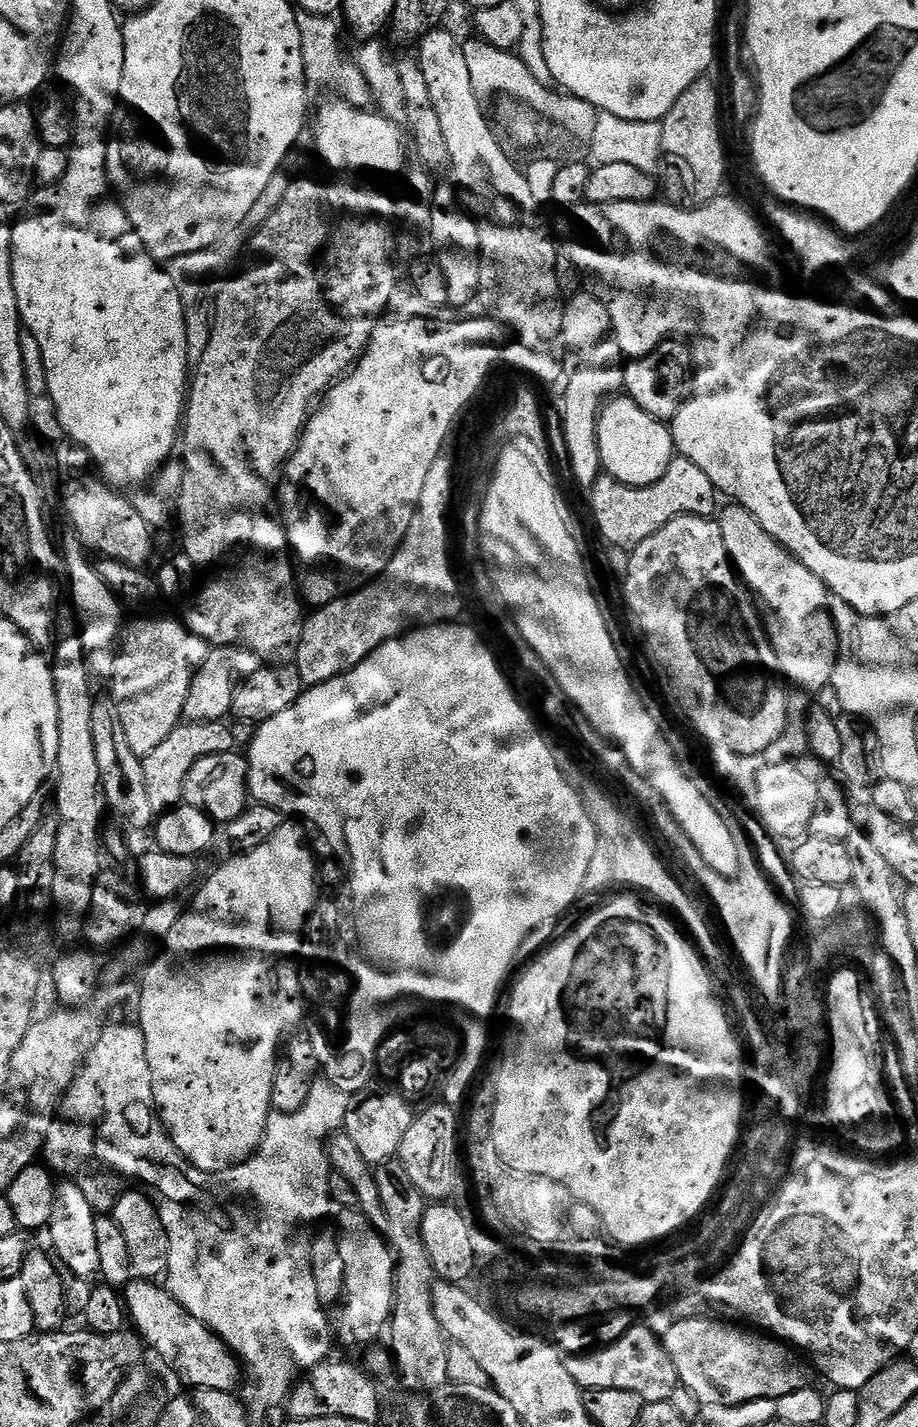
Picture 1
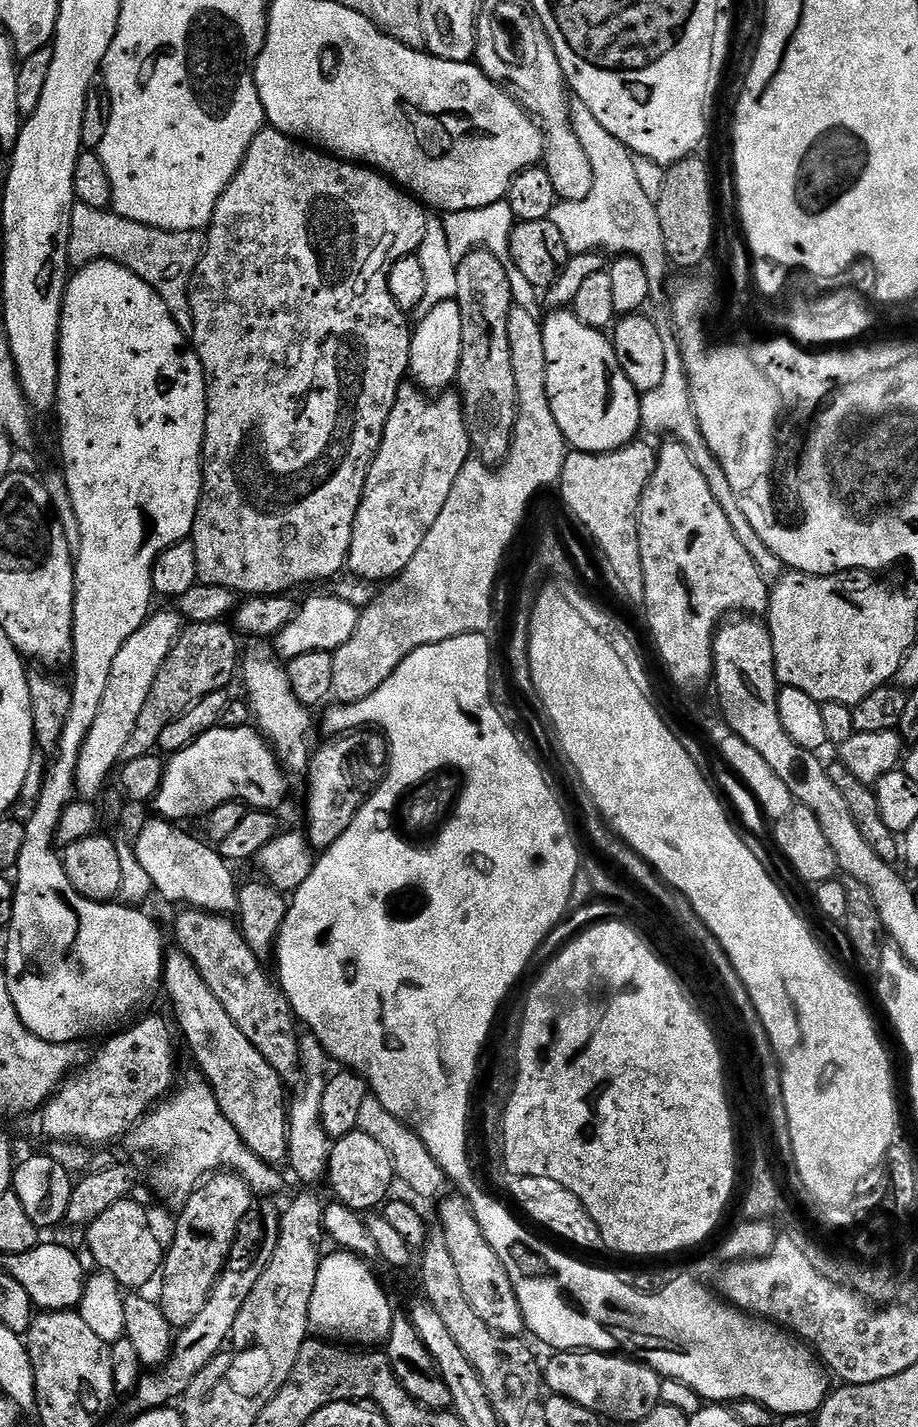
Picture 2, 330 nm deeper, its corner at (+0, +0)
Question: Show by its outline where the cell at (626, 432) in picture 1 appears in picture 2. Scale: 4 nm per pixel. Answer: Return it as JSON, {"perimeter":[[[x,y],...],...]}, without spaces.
{"perimeter":[[[554,310],[548,315],[542,320],[542,347],[546,350],[546,394],[560,435],[577,452],[613,452],[625,448],[642,432],[641,393],[630,386],[630,378],[622,374],[622,366],[618,366],[611,339],[601,329],[586,326],[586,322],[579,320],[570,310]]]}

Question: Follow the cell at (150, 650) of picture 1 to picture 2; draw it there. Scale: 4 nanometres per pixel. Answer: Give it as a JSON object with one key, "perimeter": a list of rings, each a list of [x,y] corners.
{"perimeter":[[[227,623],[193,624],[185,627],[180,638],[170,650],[166,662],[162,662],[162,670],[158,670],[158,678],[154,678],[154,686],[150,686],[150,698],[146,698],[146,706],[142,706],[142,714],[138,714],[138,726],[134,726],[134,734],[130,734],[130,742],[126,742],[124,760],[137,760],[155,753],[160,743],[162,730],[170,726],[188,708],[206,698],[206,694],[223,692],[232,679],[237,679],[238,665],[242,660],[242,648],[236,645],[238,636]]]}

